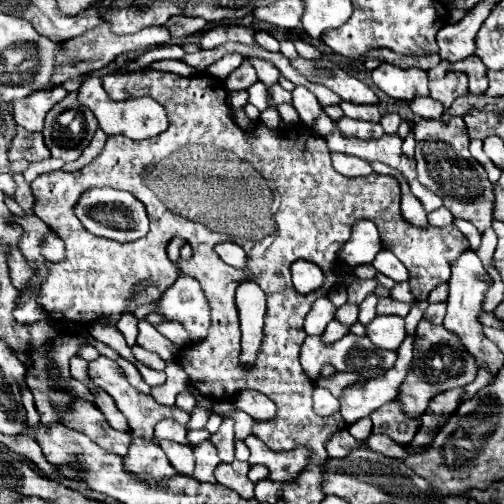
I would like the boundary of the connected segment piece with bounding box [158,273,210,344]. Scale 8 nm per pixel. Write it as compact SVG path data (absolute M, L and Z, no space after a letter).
M181 273L162 294L158 312L168 320L178 320L190 334L190 342L200 342L208 336L210 328L210 304L202 292L199 282Z

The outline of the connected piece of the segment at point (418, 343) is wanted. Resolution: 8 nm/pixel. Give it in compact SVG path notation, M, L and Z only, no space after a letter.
M426 318L420 320L416 328L414 340L414 362L410 364L408 376L400 386L400 400L404 404L404 412L412 418L418 418L430 404L430 400L450 388L466 386L476 378L476 360L472 360L470 352L464 352L458 336L452 336L444 326L436 326Z

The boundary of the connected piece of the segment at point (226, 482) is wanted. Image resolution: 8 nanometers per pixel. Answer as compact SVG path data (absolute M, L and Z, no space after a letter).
M234 460L230 464L220 464L214 472L218 484L232 488L234 492L238 492L244 498L254 498L254 482L248 478L248 470L250 464L248 462L240 462Z

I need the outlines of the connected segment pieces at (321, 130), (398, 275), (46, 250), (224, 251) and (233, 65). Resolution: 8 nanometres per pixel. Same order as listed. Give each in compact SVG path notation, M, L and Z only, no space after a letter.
M322 112L322 114L320 114L320 118L312 124L312 130L314 130L320 138L326 138L326 136L334 130L334 126L336 126L336 124L334 124L334 122L332 122L332 120Z
M386 248L378 252L378 256L374 258L372 264L374 264L376 270L382 270L382 274L390 276L390 278L396 280L396 282L404 282L404 280L410 278L406 266L404 266L390 250L386 250Z
M50 234L48 240L42 244L42 254L44 254L46 260L50 260L50 262L62 262L62 260L66 258L64 242L62 242L56 234Z
M222 242L220 244L220 258L226 264L236 264L236 268L248 268L246 252L234 242Z
M228 54L222 60L210 64L208 66L208 74L214 76L214 78L218 78L218 80L226 80L228 74L240 66L240 62L242 62L240 54Z

